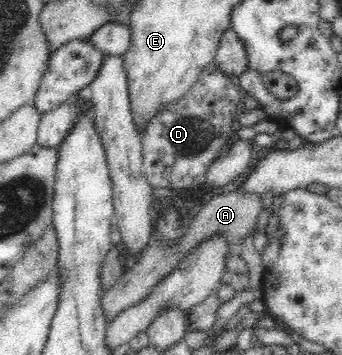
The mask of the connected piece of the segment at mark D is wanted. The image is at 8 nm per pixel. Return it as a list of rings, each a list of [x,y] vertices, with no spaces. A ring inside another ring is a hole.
[[[208,64],[192,89],[149,121],[141,136],[143,170],[154,188],[186,190],[204,186],[212,159],[232,135],[237,105],[244,98],[235,79]]]

